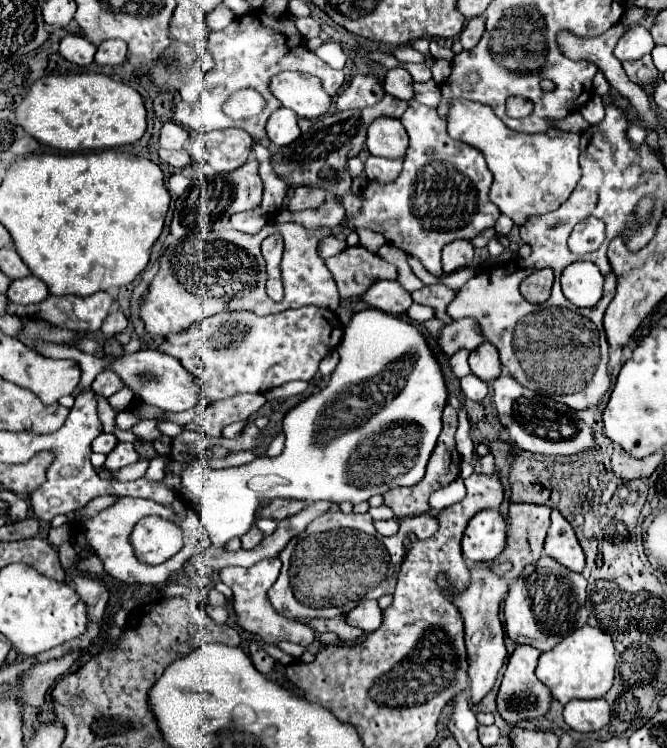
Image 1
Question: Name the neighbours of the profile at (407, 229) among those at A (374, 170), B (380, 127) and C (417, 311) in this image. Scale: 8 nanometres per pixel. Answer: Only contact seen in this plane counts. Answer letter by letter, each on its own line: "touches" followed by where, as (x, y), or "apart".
A: touches (393, 179)
B: touches (407, 136)
C: apart

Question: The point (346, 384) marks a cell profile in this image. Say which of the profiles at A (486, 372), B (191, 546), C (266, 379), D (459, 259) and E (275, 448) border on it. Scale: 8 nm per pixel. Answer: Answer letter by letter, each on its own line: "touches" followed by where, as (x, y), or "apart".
A: apart
B: touches (201, 522)
C: touches (341, 339)
D: apart
E: touches (282, 448)

